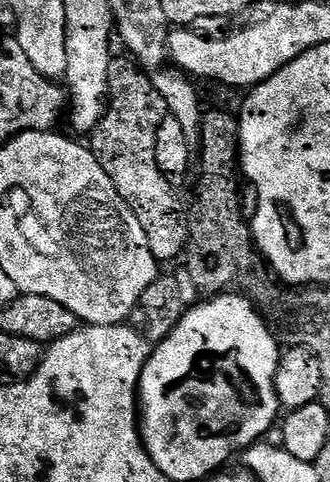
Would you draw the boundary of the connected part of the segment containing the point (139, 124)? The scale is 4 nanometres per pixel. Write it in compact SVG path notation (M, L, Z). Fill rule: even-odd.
M112 60L108 110L90 134L90 148L102 171L110 175L110 183L114 183L118 195L122 195L130 211L134 211L138 223L142 223L150 251L160 263L174 260L179 253L181 256L188 243L188 218L185 210L180 210L177 190L166 183L162 171L158 171L158 159L154 159L158 127L162 127L162 119L167 116L167 105L154 87L151 76L135 60Z

